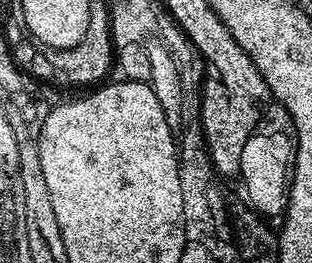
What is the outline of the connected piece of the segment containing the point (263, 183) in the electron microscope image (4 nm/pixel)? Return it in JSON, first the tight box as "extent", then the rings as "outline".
{"extent":[238,103,296,218],"outline":[[[274,103],[263,113],[258,125],[241,152],[238,177],[246,192],[245,204],[263,218],[281,218],[286,212],[286,198],[290,196],[290,178],[294,163],[296,138],[294,121],[283,105]]]}

